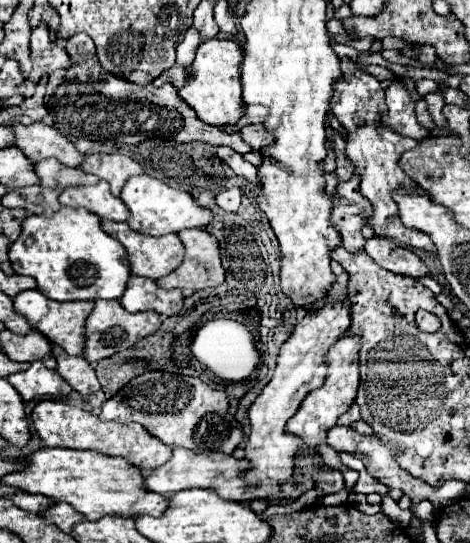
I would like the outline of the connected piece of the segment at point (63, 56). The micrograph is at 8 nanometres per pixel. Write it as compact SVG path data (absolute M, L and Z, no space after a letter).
M39 23L31 31L31 61L39 73L53 73L55 69L67 69L71 59L67 51L49 39L49 29L45 23Z

